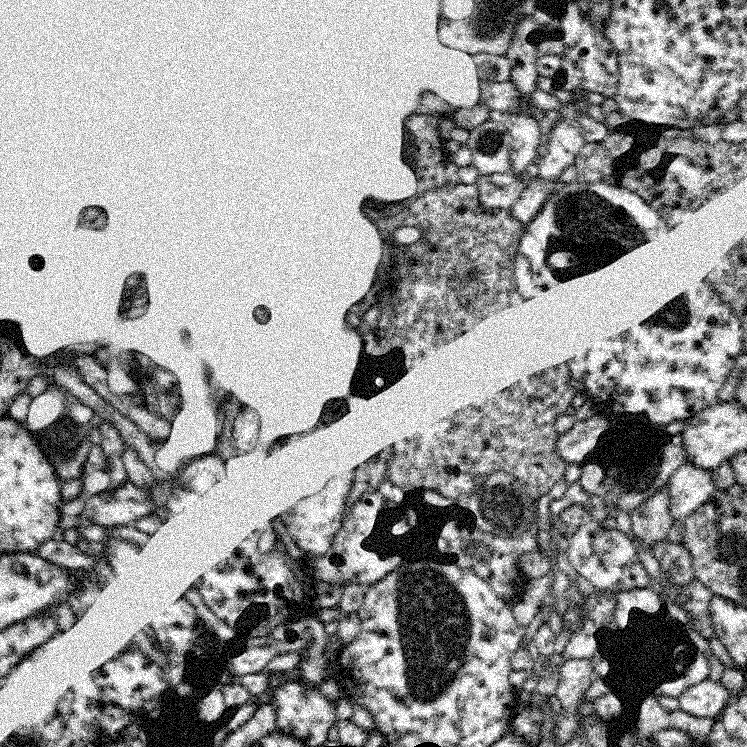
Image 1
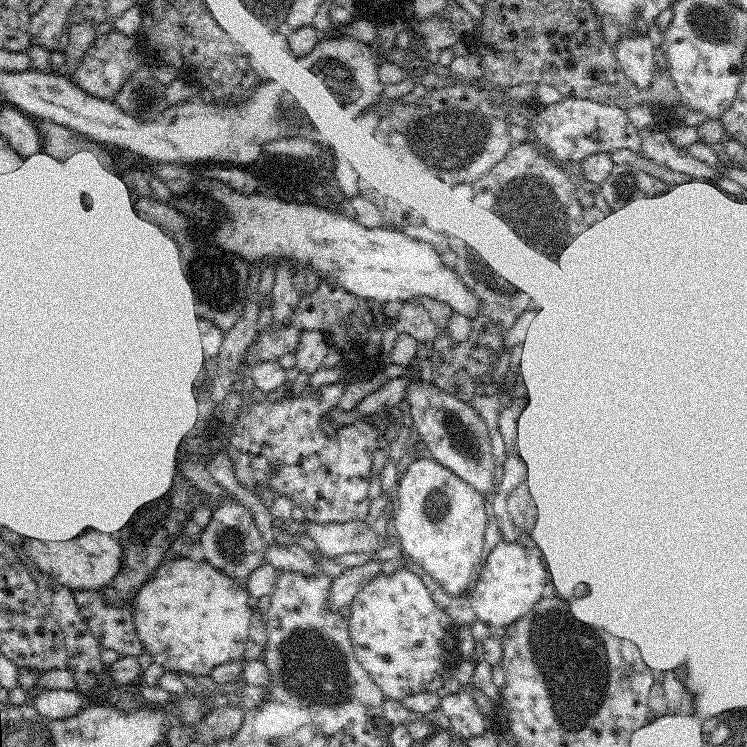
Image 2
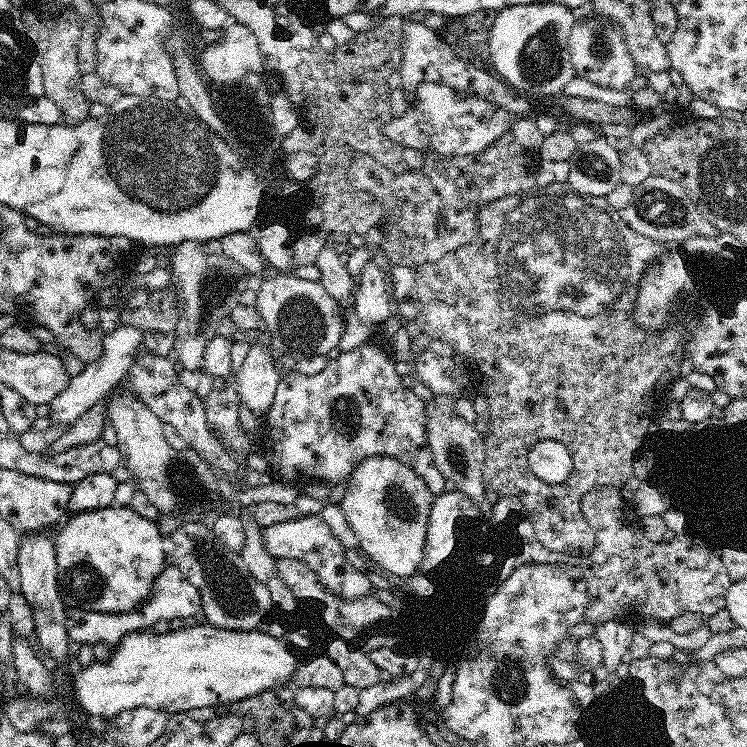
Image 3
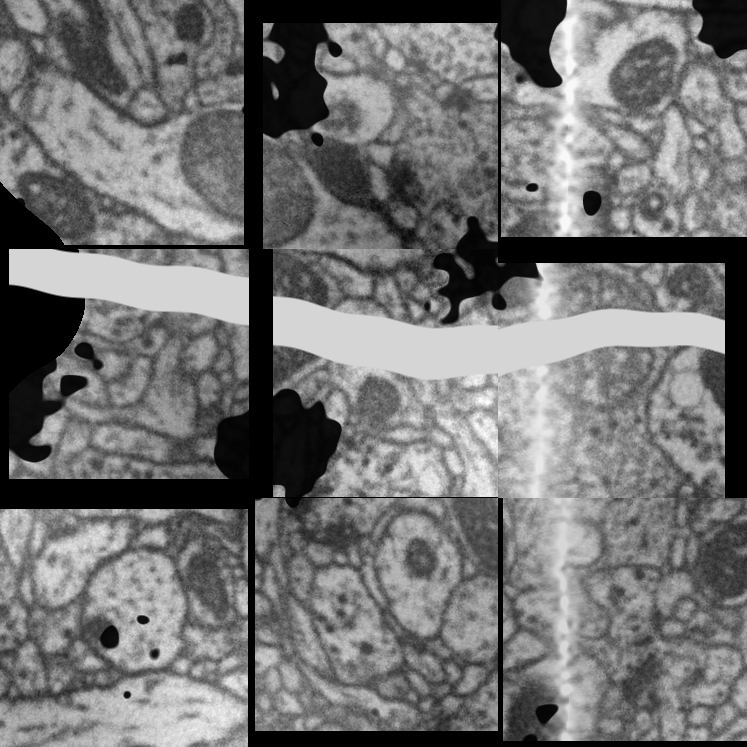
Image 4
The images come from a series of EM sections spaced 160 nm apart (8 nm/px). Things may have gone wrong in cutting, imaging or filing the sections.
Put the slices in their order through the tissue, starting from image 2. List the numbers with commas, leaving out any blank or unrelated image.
2, 1, 4, 3

